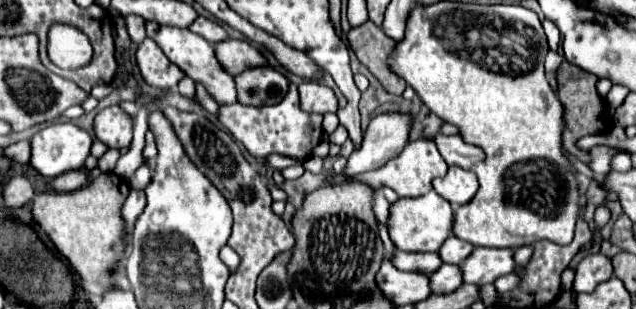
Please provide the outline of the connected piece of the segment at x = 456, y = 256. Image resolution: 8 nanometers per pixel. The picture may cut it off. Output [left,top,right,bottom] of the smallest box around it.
[439,235,475,263]

